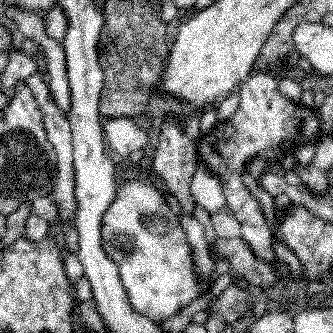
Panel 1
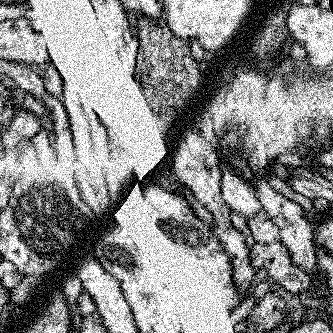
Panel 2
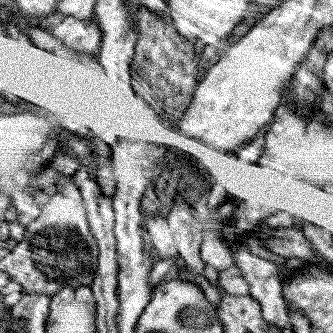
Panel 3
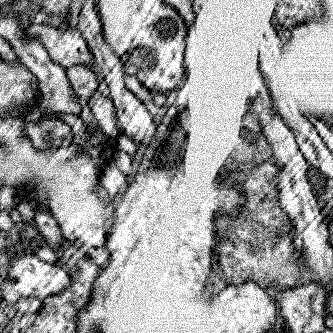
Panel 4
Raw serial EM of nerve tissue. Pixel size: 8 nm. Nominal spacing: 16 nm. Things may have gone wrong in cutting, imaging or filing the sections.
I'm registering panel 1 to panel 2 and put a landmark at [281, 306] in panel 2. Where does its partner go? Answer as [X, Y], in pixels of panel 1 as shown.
[243, 298]

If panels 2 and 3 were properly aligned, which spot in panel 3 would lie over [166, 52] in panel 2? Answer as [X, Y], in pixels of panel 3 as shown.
[168, 49]

